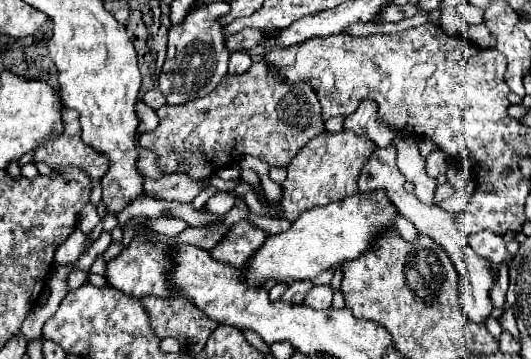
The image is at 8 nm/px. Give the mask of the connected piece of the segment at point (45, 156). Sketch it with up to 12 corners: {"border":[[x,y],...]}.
{"border":[[63,107],[63,133],[35,149],[51,169],[81,167],[93,183],[107,157],[81,141],[77,111]]}

